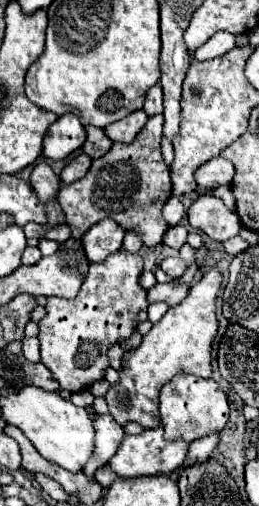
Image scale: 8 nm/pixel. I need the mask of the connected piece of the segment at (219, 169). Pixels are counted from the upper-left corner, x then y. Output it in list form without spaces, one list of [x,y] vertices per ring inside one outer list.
[[[214,157],[206,161],[194,173],[196,183],[206,189],[214,189],[218,185],[230,185],[232,177],[234,177],[234,165],[222,157]]]

